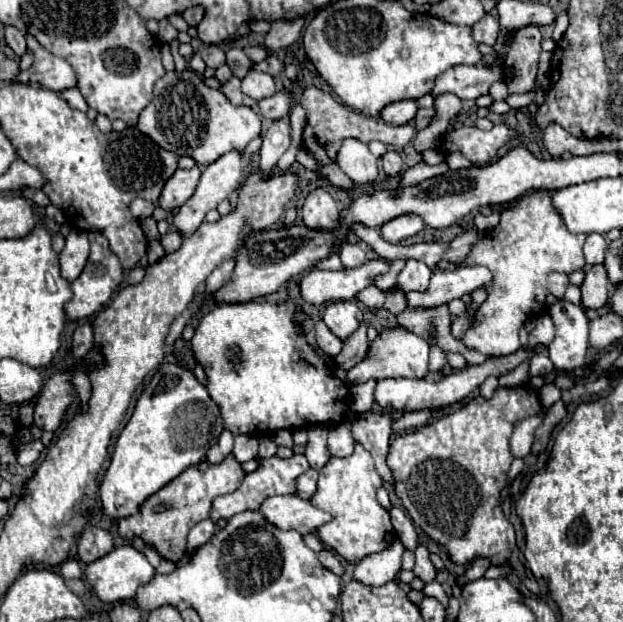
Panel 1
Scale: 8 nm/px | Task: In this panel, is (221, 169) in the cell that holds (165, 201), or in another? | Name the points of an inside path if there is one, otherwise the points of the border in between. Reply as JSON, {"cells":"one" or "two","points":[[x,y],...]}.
{"cells":"two","points":[[173,212],[179,210],[179,207],[184,205],[193,196],[202,175],[202,168]]}

